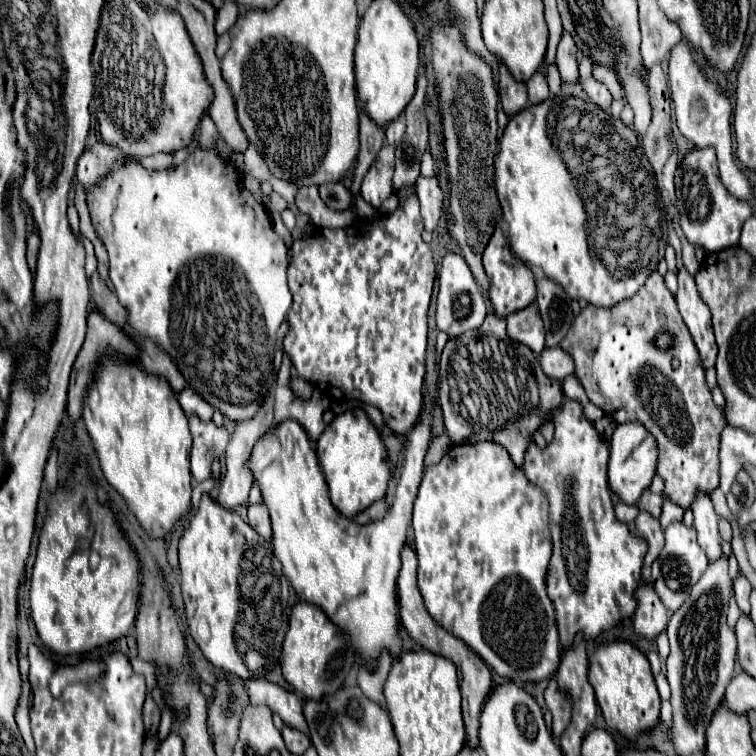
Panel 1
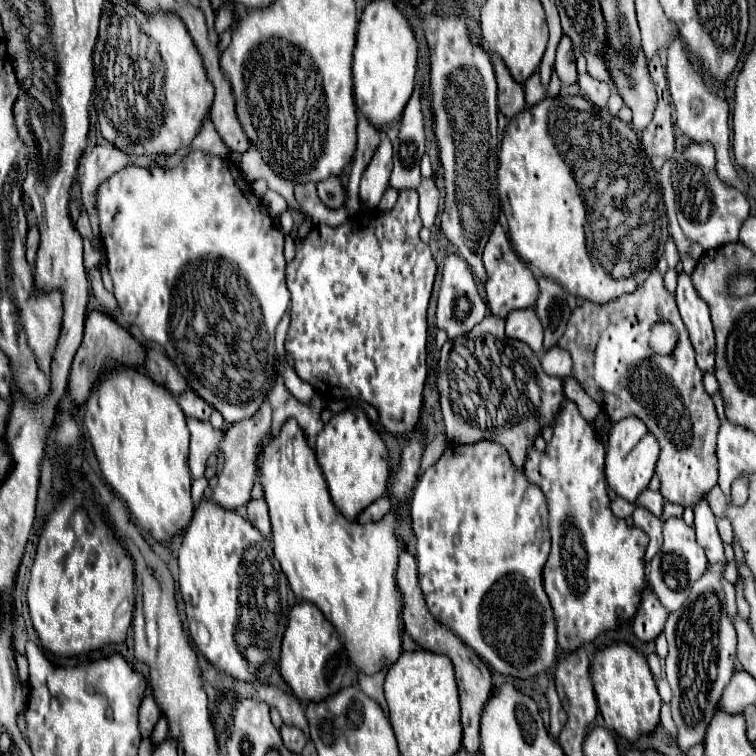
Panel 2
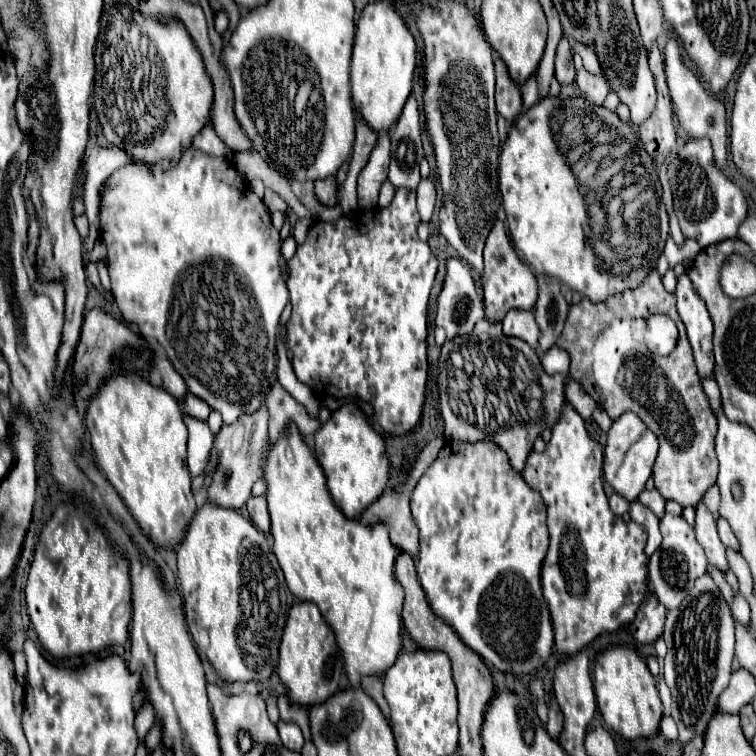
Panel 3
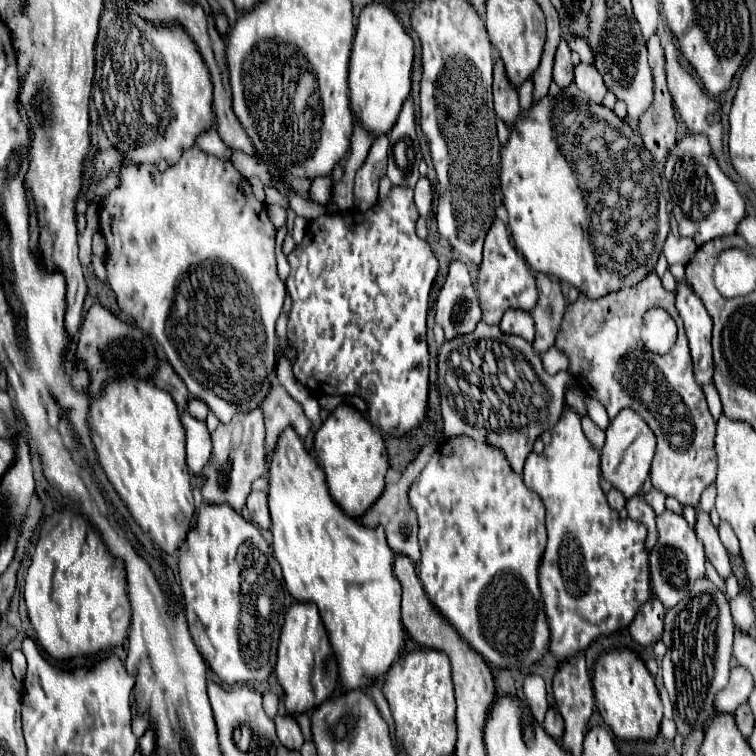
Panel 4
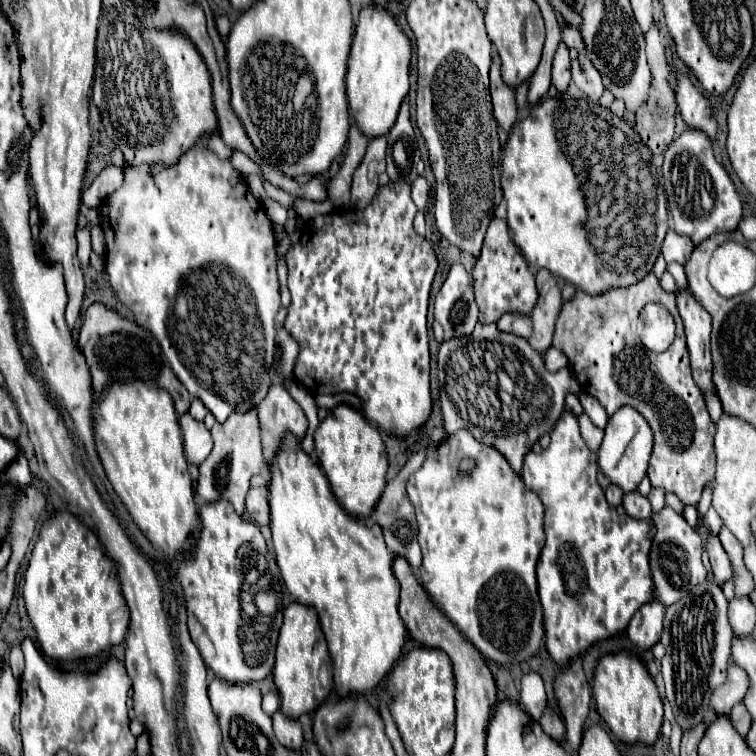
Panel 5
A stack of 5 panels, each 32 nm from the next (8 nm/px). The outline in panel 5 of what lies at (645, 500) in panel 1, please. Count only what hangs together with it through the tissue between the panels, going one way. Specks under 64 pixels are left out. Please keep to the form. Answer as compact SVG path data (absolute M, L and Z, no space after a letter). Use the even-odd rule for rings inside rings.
M652 488L648 494L648 500L652 504L654 512L660 512L660 508L664 508L664 490L662 488Z

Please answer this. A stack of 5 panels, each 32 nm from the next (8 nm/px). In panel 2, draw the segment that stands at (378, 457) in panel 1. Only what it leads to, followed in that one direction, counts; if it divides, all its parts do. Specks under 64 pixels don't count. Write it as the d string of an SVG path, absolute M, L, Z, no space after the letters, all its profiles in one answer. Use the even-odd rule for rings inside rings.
M360 406L332 416L316 438L316 456L326 476L330 498L348 520L354 520L364 508L384 496L390 478L386 444Z

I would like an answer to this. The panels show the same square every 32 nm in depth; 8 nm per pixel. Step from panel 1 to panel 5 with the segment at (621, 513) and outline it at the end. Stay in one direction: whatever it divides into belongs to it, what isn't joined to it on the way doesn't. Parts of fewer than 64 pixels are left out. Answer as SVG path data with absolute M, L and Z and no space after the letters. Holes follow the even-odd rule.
M608 486L608 490L606 490L606 500L608 500L608 504L610 506L614 506L614 508L618 508L618 506L622 506L622 498L624 498L624 494L622 494L622 490L618 488L618 486Z

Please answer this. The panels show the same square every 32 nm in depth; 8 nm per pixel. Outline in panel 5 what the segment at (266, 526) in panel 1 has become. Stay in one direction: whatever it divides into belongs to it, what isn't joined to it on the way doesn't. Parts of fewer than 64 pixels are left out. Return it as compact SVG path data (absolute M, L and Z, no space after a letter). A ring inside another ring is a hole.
M250 488L246 498L246 510L250 518L258 526L270 524L270 508L268 508L268 490L266 488Z

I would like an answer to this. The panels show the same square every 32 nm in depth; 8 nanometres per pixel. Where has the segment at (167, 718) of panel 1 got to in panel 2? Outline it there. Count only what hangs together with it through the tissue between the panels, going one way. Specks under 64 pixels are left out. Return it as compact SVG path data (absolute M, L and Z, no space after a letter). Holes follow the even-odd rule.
M162 716L162 718L158 720L154 732L152 732L152 742L154 742L154 744L160 744L160 742L164 742L166 738L168 738L168 720L166 720L166 716Z

